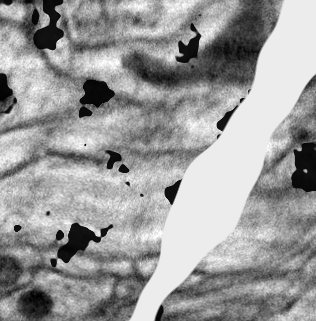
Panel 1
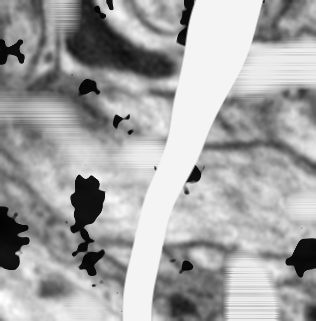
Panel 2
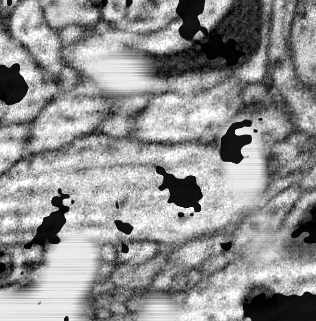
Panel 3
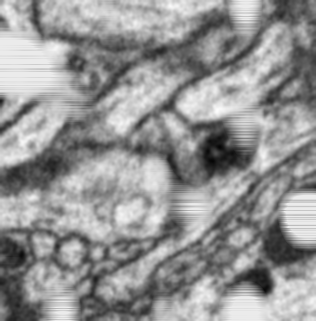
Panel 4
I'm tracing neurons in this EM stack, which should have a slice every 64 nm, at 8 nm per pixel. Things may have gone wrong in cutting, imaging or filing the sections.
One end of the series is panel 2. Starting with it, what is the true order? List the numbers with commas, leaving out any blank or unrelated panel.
2, 3, 1, 4

